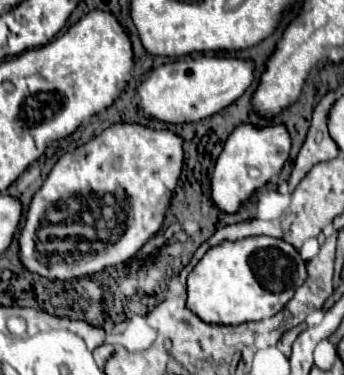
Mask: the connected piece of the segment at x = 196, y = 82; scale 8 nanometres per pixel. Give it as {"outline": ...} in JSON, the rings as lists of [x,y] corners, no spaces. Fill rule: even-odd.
{"outline":[[[199,56],[153,68],[137,86],[137,110],[167,124],[203,120],[235,102],[253,80],[253,64],[237,58]]]}

